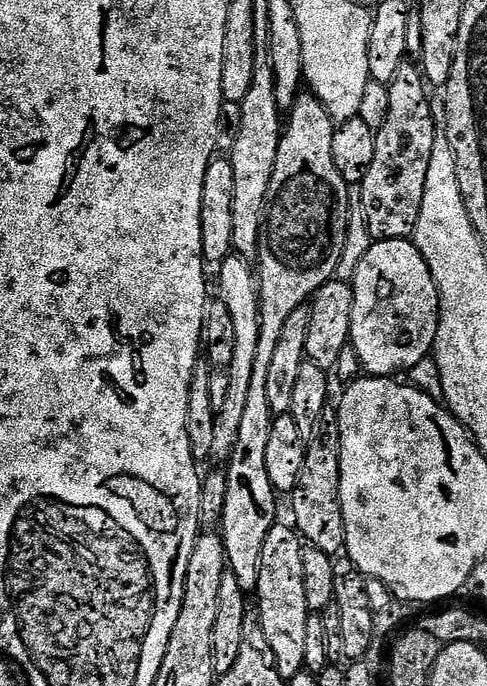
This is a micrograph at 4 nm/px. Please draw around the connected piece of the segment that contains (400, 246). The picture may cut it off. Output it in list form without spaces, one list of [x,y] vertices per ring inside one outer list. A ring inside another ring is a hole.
[[[411,239],[376,240],[369,243],[364,257],[356,264],[356,273],[350,277],[354,306],[352,307],[351,351],[356,351],[363,371],[369,376],[395,377],[396,372],[416,368],[433,355],[440,325],[440,295],[430,266]]]

